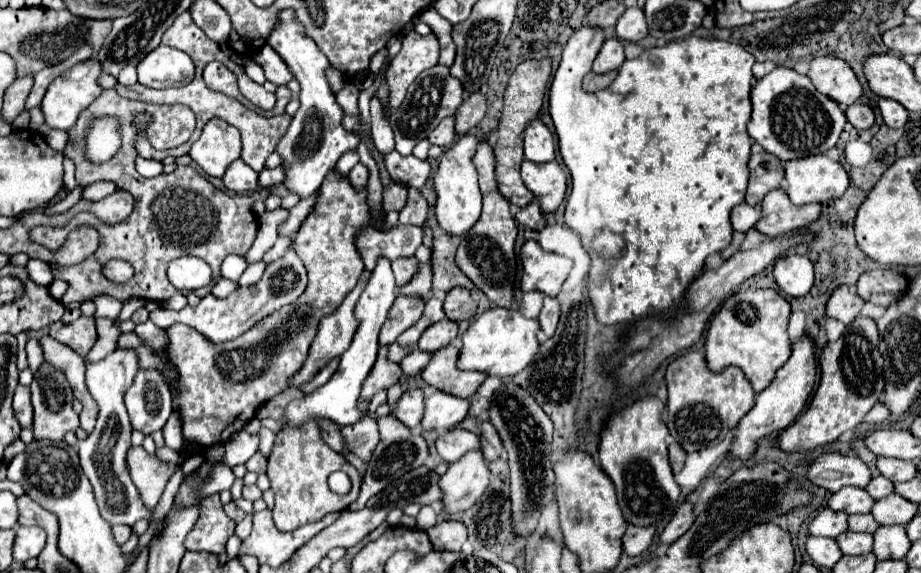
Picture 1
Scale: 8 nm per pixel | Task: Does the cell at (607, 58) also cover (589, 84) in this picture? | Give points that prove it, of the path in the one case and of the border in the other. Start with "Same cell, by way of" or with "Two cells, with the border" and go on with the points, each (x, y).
Two cells, with the border (591, 71), (597, 72), (598, 74), (603, 74), (611, 71), (618, 71)

